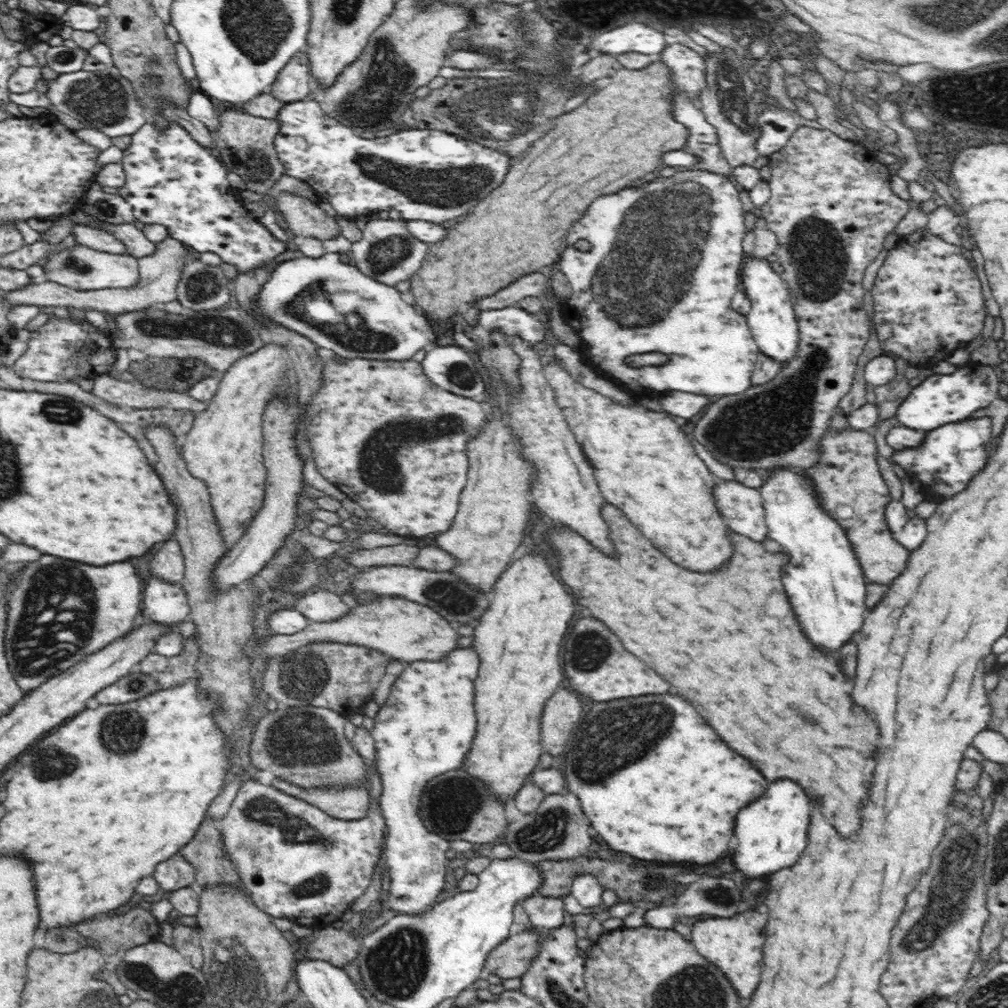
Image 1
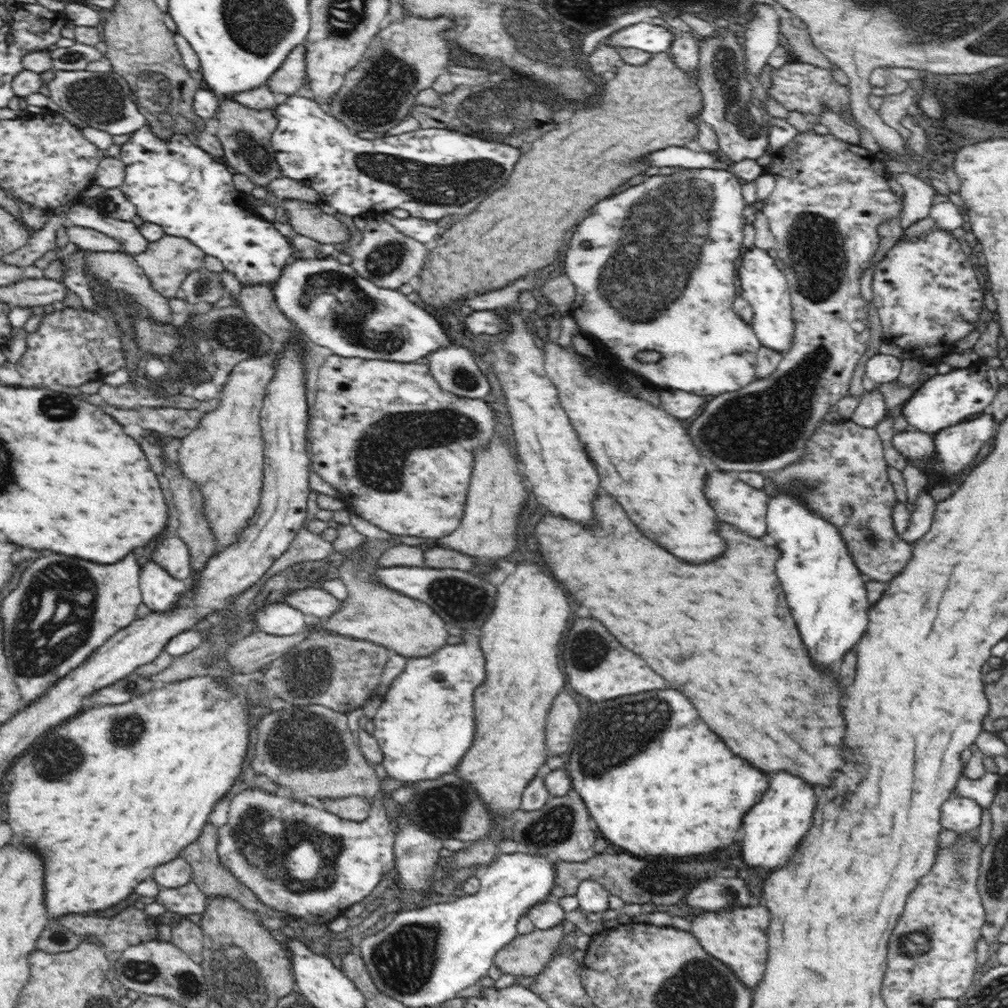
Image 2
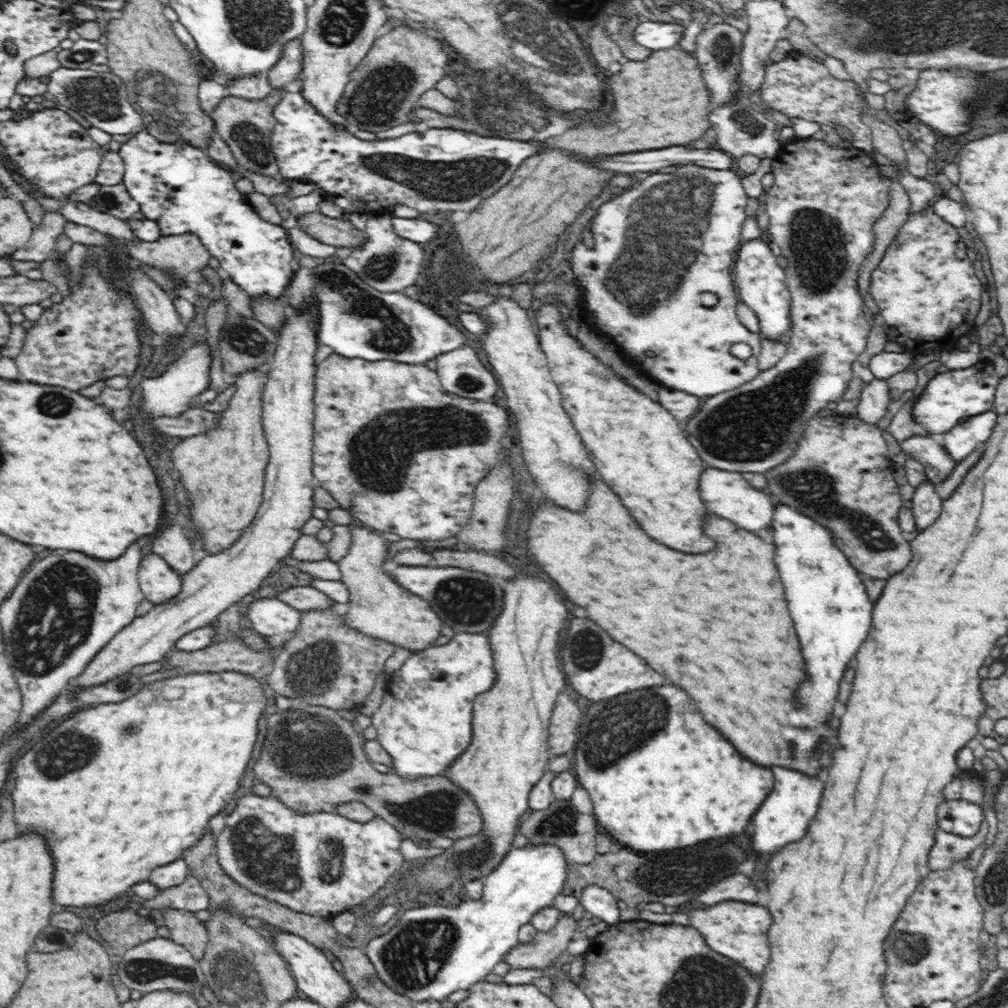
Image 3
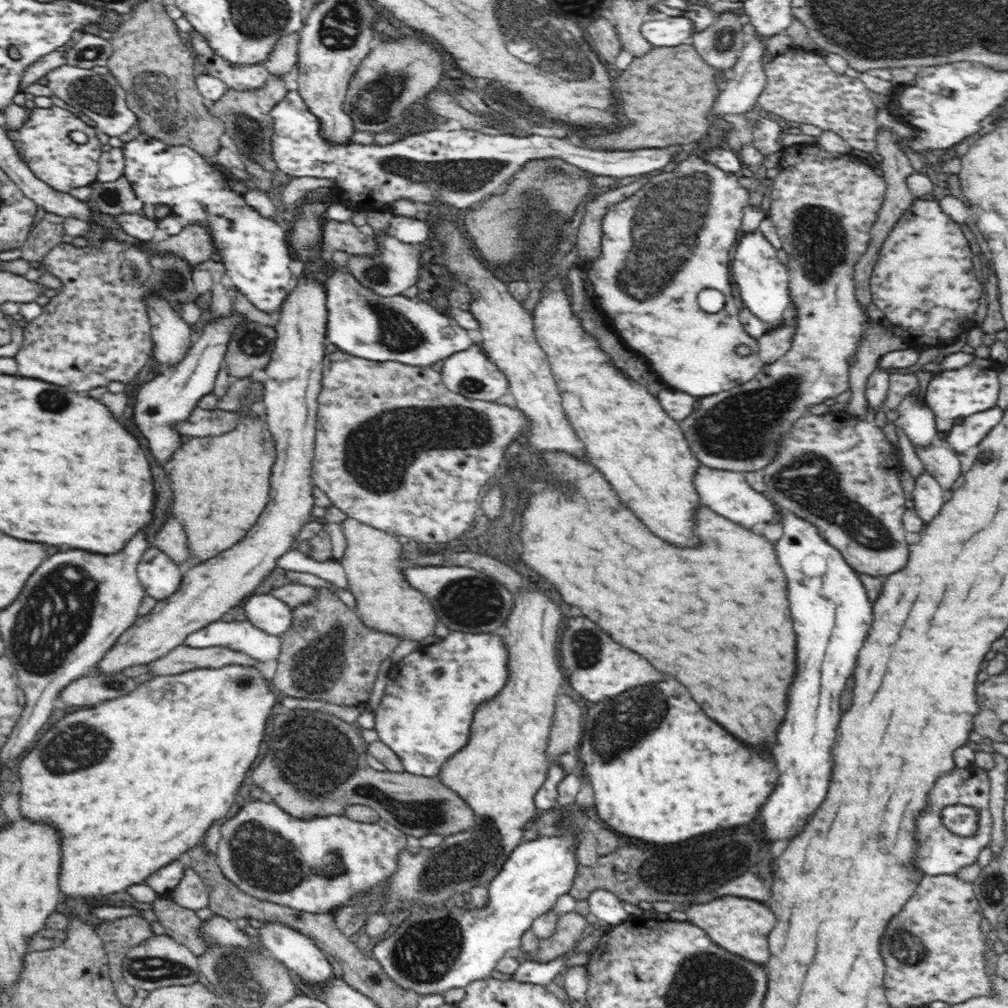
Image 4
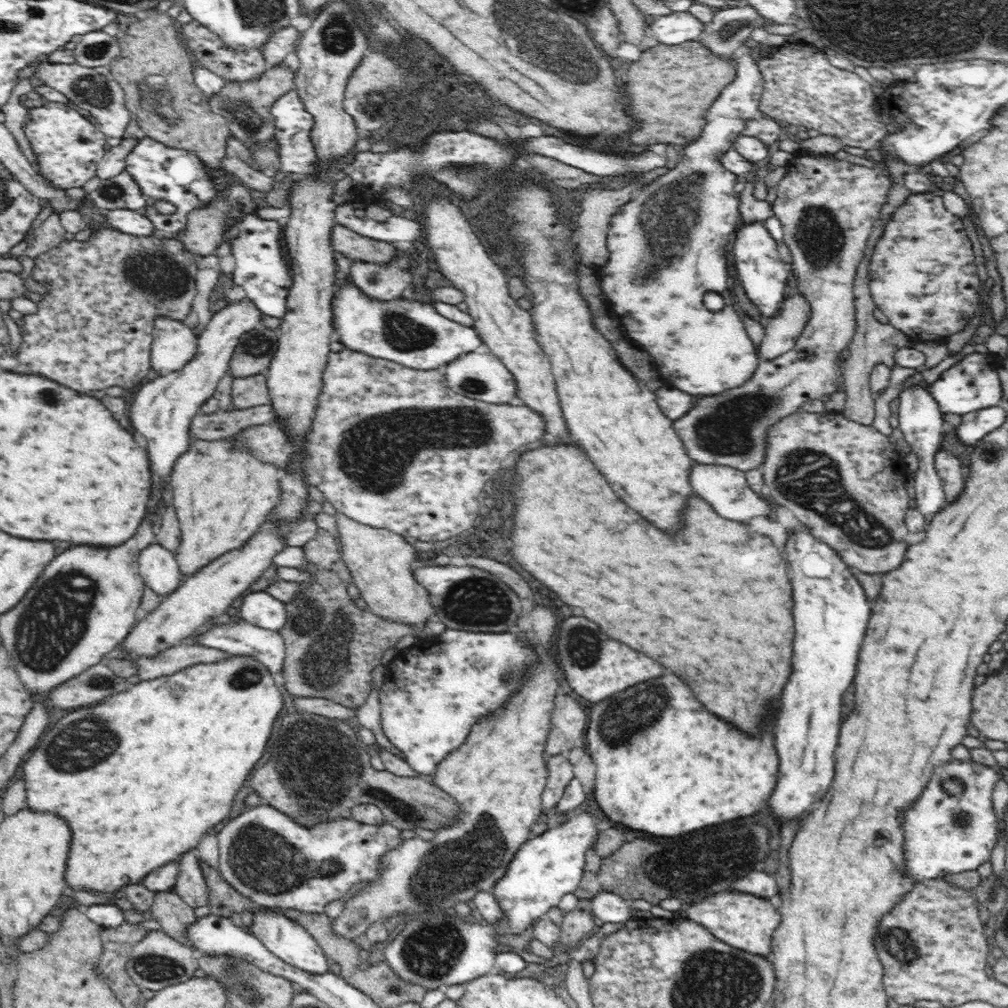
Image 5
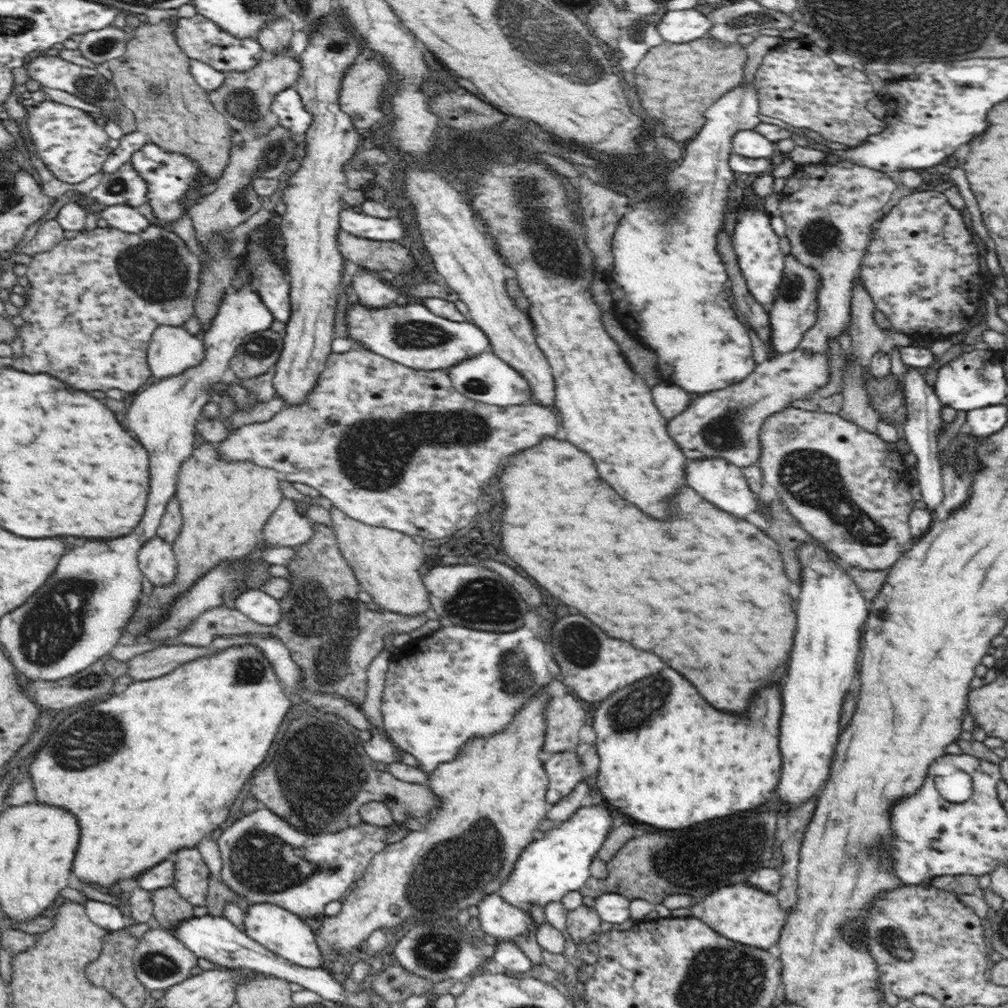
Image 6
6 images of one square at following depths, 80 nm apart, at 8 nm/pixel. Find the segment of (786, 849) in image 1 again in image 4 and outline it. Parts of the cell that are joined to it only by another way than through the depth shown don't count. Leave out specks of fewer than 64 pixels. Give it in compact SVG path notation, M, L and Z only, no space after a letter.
M791 511L782 517L783 535L775 546L778 562L786 572L788 583L788 598L790 598L790 612L794 618L794 630L798 636L796 646L796 678L788 688L788 714L786 720L780 724L776 734L774 758L778 766L778 784L774 794L770 794L768 802L762 808L764 820L764 836L766 840L791 840L802 830L808 817L822 800L826 798L830 776L832 776L832 746L836 740L836 724L840 722L840 694L846 688L846 680L855 670L857 656L868 630L872 626L873 603L867 595L861 578L843 557L843 554L821 537L819 530L808 521L796 516Z

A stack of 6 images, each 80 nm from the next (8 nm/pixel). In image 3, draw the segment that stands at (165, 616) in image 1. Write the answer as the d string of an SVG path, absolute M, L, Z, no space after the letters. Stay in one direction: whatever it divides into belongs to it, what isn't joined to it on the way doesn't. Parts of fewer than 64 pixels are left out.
M154 552L141 560L137 577L144 598L154 605L174 598L182 590L183 577Z

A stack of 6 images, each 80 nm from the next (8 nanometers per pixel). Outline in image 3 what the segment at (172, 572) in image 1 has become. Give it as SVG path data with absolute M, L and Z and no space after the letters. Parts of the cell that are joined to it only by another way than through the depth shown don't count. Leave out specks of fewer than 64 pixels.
M174 524L168 526L152 544L152 550L162 555L164 561L170 565L180 576L184 576L194 566L194 550L192 541L188 539L187 532L182 526Z

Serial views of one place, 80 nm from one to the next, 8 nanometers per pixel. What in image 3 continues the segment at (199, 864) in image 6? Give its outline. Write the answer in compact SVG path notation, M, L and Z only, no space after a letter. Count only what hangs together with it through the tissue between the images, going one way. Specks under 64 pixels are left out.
M191 874L180 884L173 888L160 891L156 898L146 900L142 908L150 910L184 910L196 913L208 910L209 897L201 883Z

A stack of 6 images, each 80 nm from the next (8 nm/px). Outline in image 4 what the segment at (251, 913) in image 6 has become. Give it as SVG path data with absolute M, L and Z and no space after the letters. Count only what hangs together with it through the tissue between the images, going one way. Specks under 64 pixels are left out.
M266 921L259 929L258 941L262 942L266 951L281 961L292 973L300 976L301 982L307 987L324 984L334 977L331 959L308 936L280 922Z

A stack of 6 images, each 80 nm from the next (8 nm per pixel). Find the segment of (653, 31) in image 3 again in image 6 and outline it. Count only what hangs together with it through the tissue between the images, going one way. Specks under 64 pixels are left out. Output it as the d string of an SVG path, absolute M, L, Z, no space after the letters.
M698 9L669 10L656 24L656 28L664 41L682 44L706 37L712 21Z

